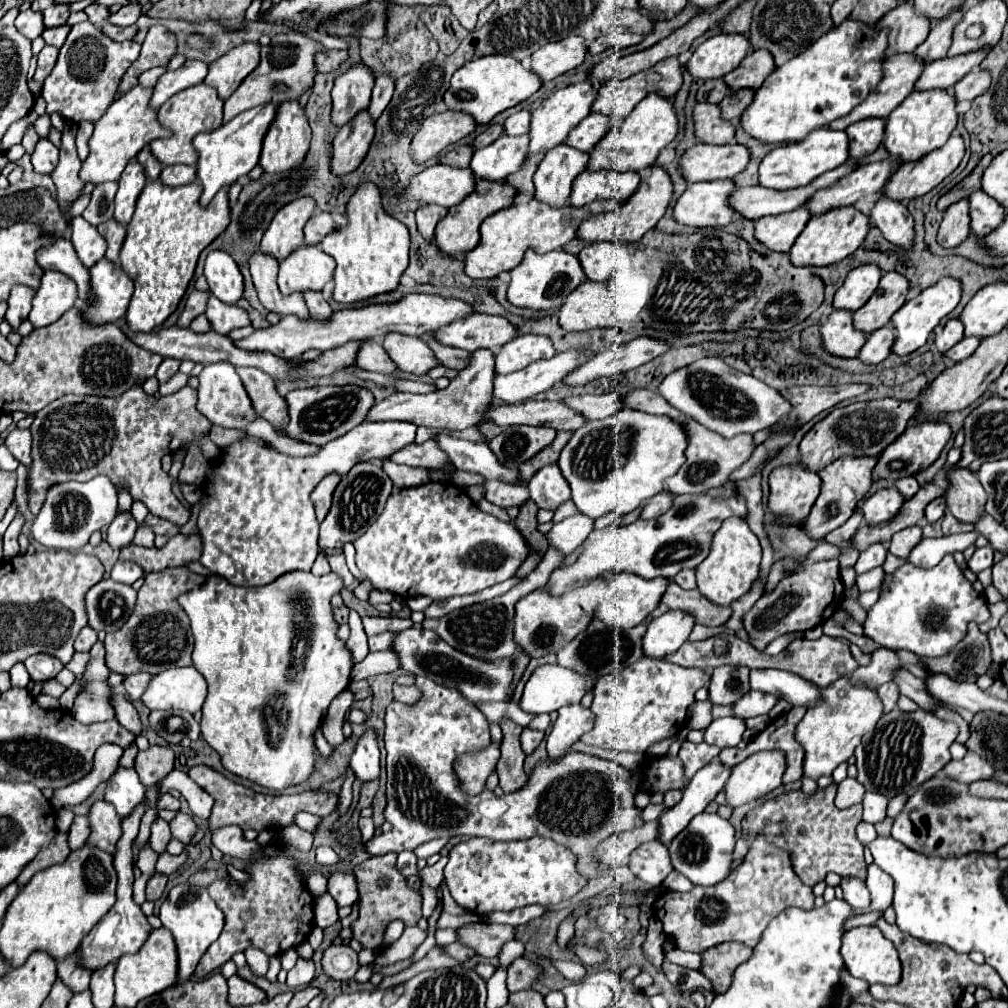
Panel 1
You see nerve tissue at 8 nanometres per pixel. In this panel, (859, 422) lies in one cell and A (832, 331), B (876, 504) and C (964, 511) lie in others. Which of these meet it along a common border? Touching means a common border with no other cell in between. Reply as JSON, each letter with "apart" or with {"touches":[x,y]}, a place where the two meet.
{"A":"apart","B":"apart","C":"apart"}

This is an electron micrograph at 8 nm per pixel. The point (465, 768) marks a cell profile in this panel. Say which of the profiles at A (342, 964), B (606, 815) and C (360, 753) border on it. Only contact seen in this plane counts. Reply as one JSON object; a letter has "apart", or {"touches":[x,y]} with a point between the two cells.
{"A":"apart","B":{"touches":[457,773]},"C":"apart"}

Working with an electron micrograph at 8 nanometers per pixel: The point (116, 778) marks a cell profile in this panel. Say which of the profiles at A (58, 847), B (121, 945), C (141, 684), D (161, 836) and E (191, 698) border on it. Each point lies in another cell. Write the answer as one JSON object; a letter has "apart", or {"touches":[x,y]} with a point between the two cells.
{"A":"apart","B":{"touches":[134,804]},"C":"apart","D":"apart","E":"apart"}

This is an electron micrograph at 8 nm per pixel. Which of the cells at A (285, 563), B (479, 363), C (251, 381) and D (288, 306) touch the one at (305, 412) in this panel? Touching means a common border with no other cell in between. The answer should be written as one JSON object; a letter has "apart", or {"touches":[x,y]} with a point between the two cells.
{"A":{"touches":[343,434]},"B":{"touches":[369,410]},"C":{"touches":[288,415]},"D":"apart"}

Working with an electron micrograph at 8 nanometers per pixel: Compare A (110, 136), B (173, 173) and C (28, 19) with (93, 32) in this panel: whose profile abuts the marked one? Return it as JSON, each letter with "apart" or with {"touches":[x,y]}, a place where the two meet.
{"A":{"touches":[103,113]},"B":"apart","C":"apart"}

